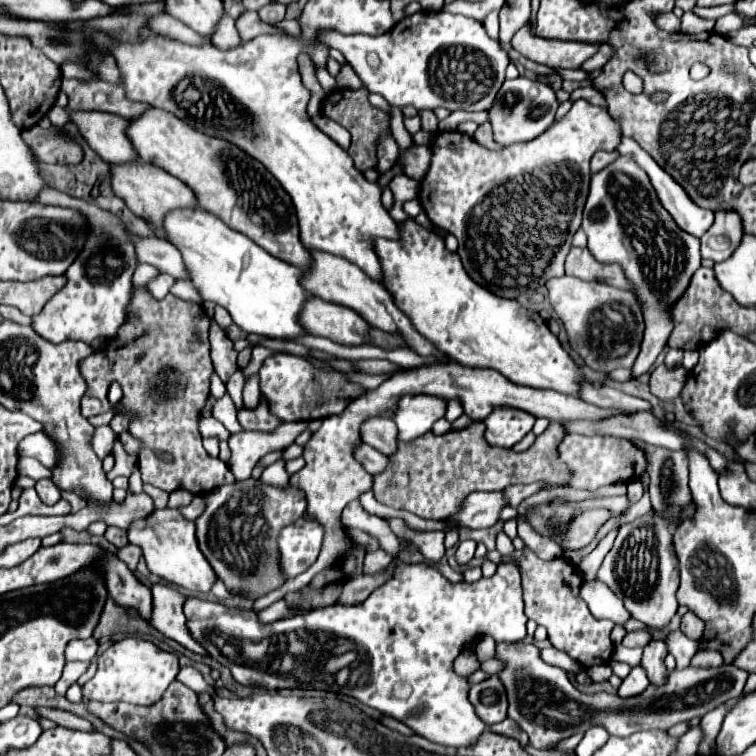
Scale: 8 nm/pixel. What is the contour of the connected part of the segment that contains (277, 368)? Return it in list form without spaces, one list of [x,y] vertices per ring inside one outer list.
[[[276,354],[272,358],[266,358],[264,366],[260,368],[260,392],[268,398],[270,410],[282,422],[296,422],[296,420],[310,422],[344,412],[350,400],[364,394],[364,388],[360,384],[348,382],[338,372],[318,370],[300,356]]]

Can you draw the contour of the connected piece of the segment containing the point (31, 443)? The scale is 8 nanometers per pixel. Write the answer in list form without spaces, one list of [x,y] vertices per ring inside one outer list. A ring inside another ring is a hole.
[[[36,432],[32,436],[26,436],[20,446],[18,446],[20,456],[32,456],[36,460],[40,460],[46,468],[54,466],[58,460],[58,448],[56,444],[42,432]]]

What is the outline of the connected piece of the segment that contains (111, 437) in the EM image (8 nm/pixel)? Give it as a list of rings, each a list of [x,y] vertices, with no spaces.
[[[110,426],[96,428],[96,434],[92,438],[92,448],[94,448],[96,456],[100,456],[100,460],[112,452],[112,446],[114,446],[116,438],[118,438],[118,434]]]

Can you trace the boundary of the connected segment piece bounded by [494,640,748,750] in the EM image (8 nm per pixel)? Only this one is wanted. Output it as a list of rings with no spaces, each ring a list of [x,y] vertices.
[[[500,642],[496,644],[496,660],[504,662],[504,668],[498,672],[500,680],[504,682],[506,694],[508,694],[508,718],[512,718],[530,738],[530,746],[538,750],[554,750],[562,740],[586,732],[590,726],[604,726],[610,736],[630,736],[640,730],[670,730],[672,726],[680,722],[690,722],[692,718],[702,718],[706,712],[714,710],[716,706],[724,704],[730,698],[738,698],[744,692],[744,684],[748,680],[748,672],[734,666],[734,664],[722,664],[718,668],[694,668],[688,666],[684,670],[674,670],[668,676],[668,682],[664,686],[648,686],[640,696],[634,698],[620,698],[618,694],[582,694],[578,692],[572,682],[568,680],[566,672],[562,668],[550,666],[542,662],[538,648],[534,644],[526,642]]]

